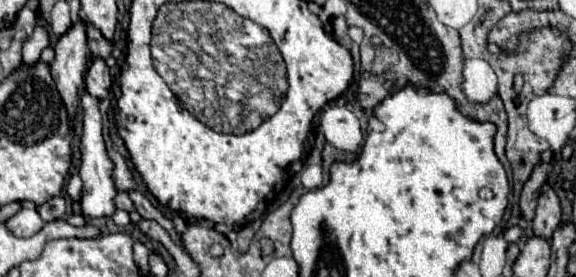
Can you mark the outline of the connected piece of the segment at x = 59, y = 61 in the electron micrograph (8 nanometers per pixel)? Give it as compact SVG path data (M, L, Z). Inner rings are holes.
M76 22L56 44L56 58L50 64L54 82L64 100L68 116L78 114L78 90L84 84L90 52L86 46L86 22Z

